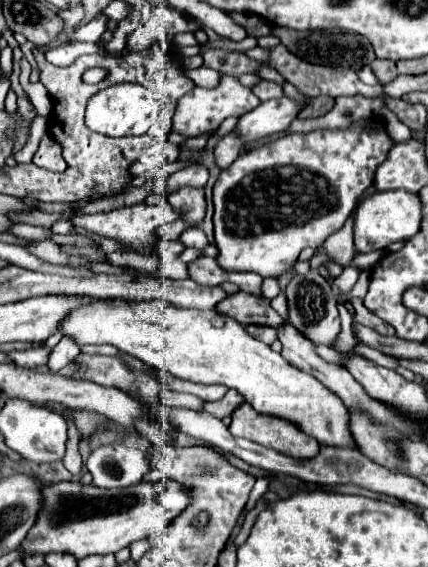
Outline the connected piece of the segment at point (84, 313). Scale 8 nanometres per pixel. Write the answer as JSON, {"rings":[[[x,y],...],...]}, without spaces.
{"rings":[[[114,299],[104,303],[98,301],[70,313],[60,329],[78,345],[110,343],[122,353],[136,357],[150,367],[172,373],[174,377],[236,389],[256,411],[292,421],[320,445],[354,449],[350,429],[346,429],[346,407],[342,399],[336,393],[330,393],[330,389],[326,389],[314,375],[294,369],[294,365],[290,365],[280,353],[272,351],[270,345],[250,337],[244,325],[238,325],[232,317],[220,315],[212,309],[180,309],[162,299],[140,303]]]}

